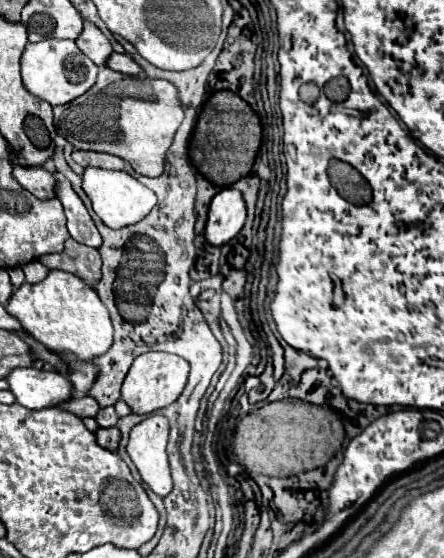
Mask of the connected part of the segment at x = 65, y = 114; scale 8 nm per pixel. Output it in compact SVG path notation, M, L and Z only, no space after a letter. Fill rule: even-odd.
M110 68L100 70L90 92L84 92L70 104L54 106L56 132L64 136L74 148L114 154L144 176L162 174L164 156L182 118L184 112L178 92L168 80L126 76ZM134 90L142 90L142 96L132 96Z

